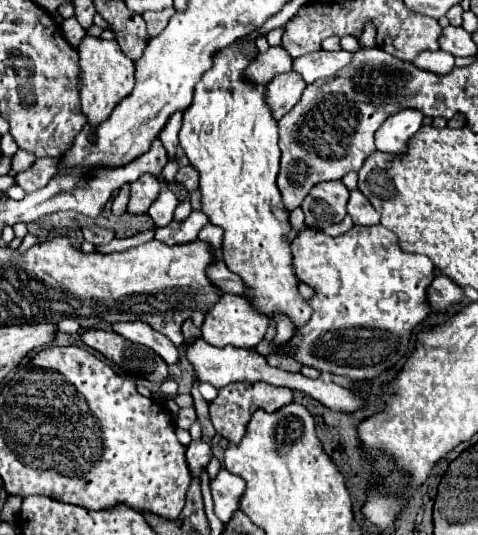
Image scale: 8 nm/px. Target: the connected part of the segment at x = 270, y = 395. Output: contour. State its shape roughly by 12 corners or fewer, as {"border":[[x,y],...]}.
{"border":[[231,382],[209,404],[215,430],[233,444],[255,410],[277,412],[293,390]]}

